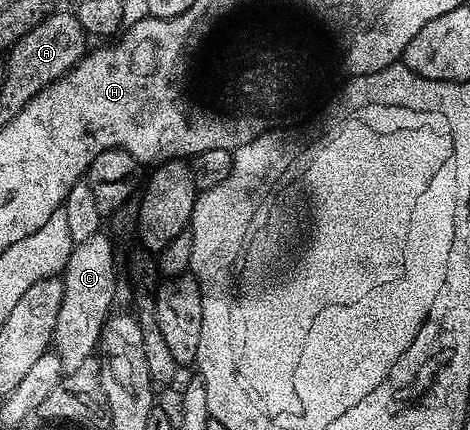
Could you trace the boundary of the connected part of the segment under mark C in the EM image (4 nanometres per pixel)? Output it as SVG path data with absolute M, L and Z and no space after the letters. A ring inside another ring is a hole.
M101 232L75 243L69 249L68 263L62 271L62 308L58 308L58 324L54 324L52 346L68 372L82 368L82 364L86 364L86 360L97 353L104 321L114 310L118 273L117 249L113 239L109 235L107 238L106 234Z

